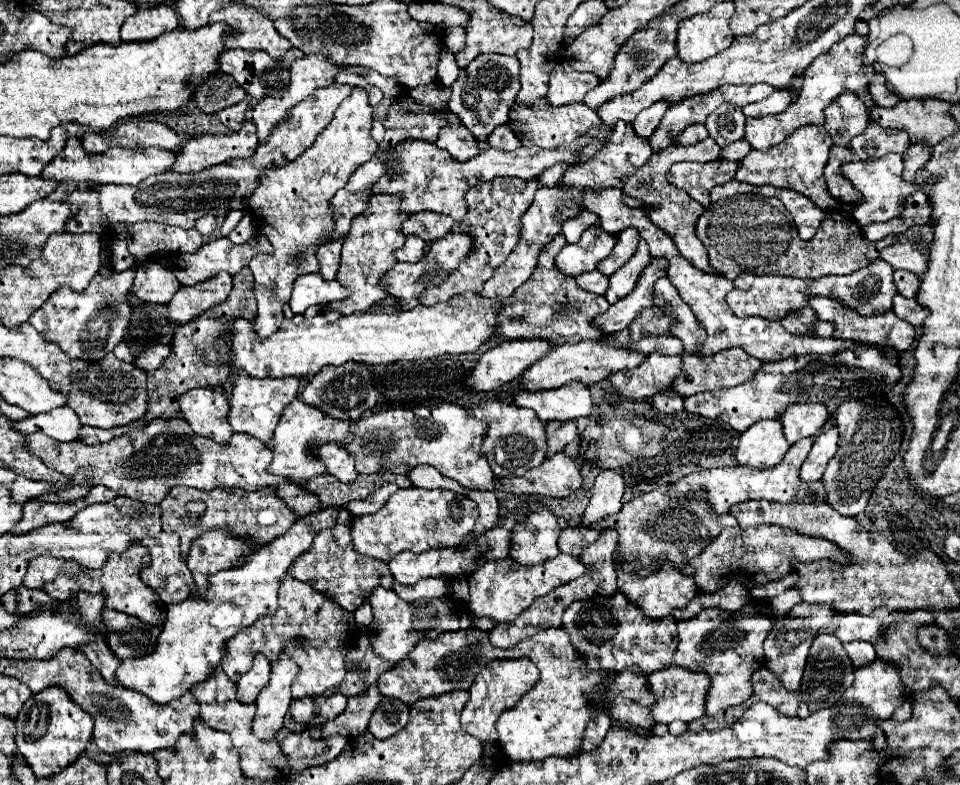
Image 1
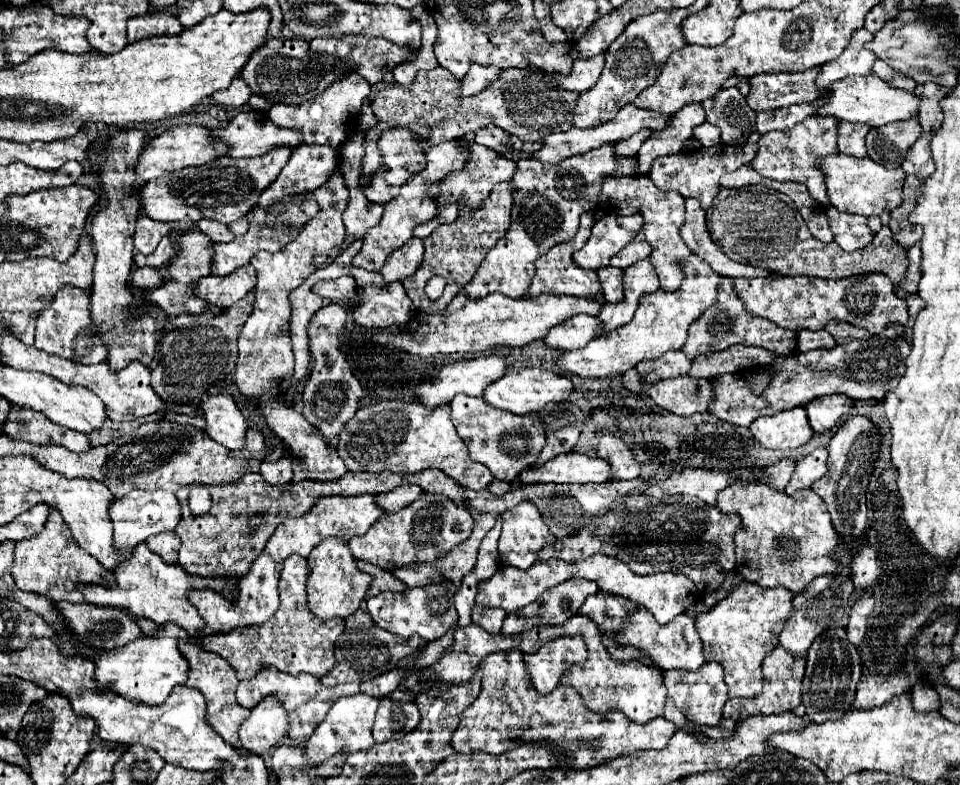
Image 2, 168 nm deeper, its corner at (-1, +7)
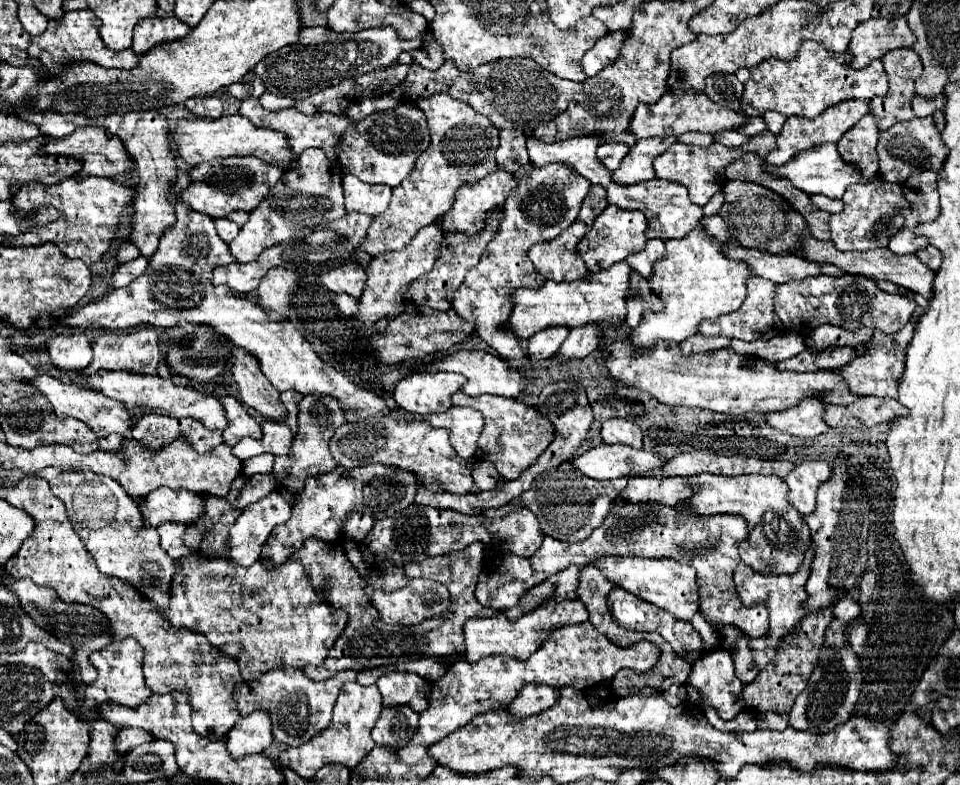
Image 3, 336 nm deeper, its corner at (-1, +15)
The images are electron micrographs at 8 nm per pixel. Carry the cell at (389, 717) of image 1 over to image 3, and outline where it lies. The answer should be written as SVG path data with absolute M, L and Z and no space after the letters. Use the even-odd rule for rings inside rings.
M409 705L383 707L371 733L373 741L379 745L393 745L393 747L407 745L417 729L417 721L419 713L413 711Z

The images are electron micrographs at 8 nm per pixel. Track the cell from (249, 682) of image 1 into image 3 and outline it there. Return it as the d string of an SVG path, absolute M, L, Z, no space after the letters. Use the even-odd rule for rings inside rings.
M277 667L261 675L257 681L243 683L237 709L241 711L243 717L255 709L265 709L273 719L273 737L291 747L297 747L309 741L313 733L319 733L321 729L325 729L325 725L329 725L341 685L355 679L357 679L355 671L341 671L327 681L313 681L301 669Z

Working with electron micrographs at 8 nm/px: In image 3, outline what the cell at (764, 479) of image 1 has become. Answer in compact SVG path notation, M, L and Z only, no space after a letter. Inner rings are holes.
M635 477L623 489L621 497L625 501L657 501L665 505L675 505L679 499L689 499L699 487L689 483L689 477L667 477L667 479L647 479Z

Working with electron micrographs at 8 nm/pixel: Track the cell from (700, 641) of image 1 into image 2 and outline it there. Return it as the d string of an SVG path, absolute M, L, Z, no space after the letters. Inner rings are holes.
M741 581L731 587L729 595L721 599L709 613L697 615L697 631L703 641L703 653L707 661L717 661L725 669L725 683L729 697L755 697L763 687L761 663L765 655L777 647L777 637L789 619L793 593L785 587L765 589L749 581Z

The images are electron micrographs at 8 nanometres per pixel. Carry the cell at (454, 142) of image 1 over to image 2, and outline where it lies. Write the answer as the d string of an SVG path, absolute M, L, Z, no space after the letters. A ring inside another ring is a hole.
M473 145L471 151L471 159L467 161L465 169L459 173L453 173L455 177L447 177L447 181L443 181L439 185L439 193L437 193L437 203L439 205L451 205L461 201L465 207L469 209L479 209L485 201L485 197L489 197L489 193L493 191L493 187L501 181L511 181L515 173L515 161L505 159L501 155L497 155L495 151L489 151L483 145Z

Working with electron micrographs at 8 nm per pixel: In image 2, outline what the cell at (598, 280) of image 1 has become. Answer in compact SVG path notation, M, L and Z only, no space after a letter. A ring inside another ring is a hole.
M603 267L597 271L605 301L621 301L623 293L623 271L617 267Z

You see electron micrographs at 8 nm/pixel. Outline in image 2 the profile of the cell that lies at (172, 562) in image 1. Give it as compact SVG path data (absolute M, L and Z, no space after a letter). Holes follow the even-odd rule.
M159 533L155 537L149 537L147 547L157 553L165 563L177 563L177 549L179 549L179 537L175 533Z

